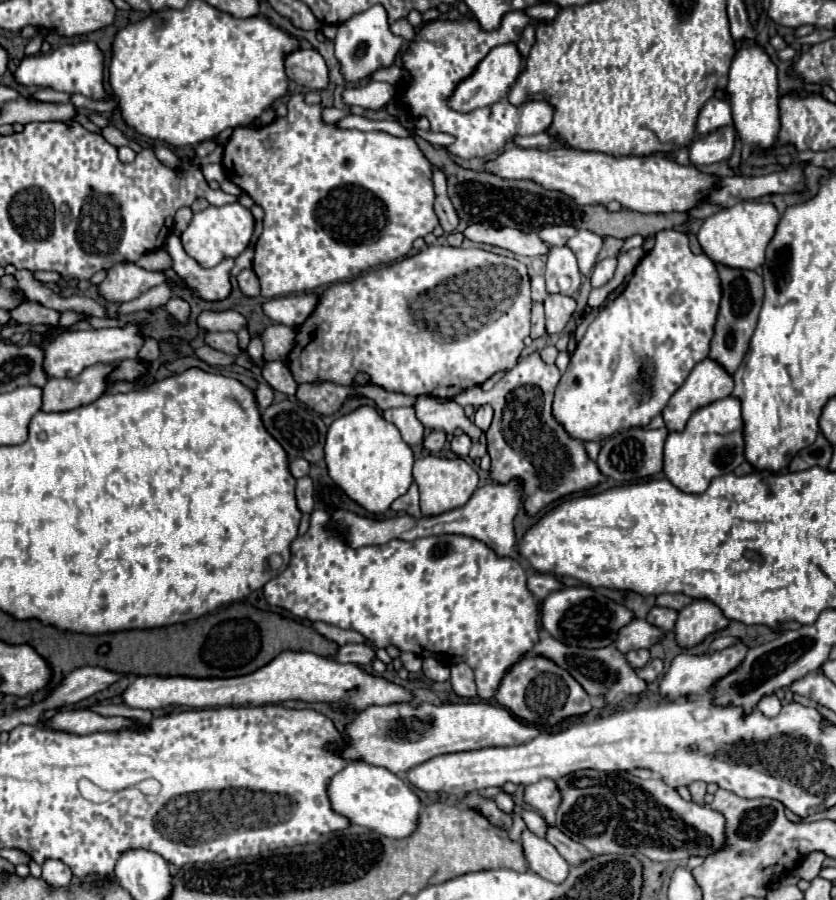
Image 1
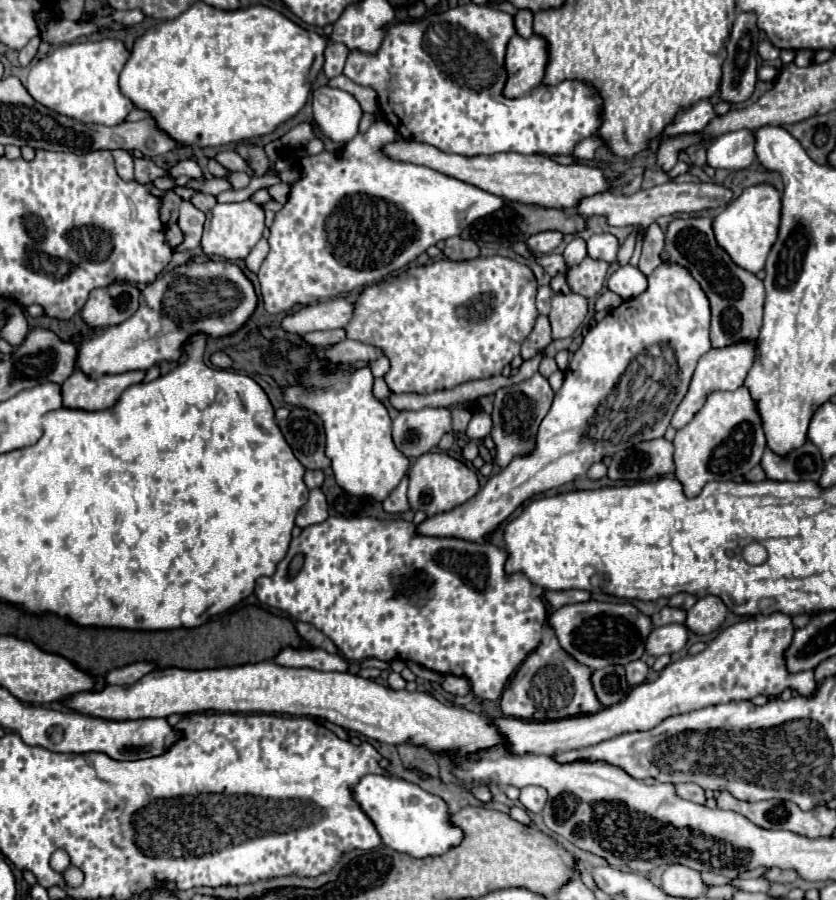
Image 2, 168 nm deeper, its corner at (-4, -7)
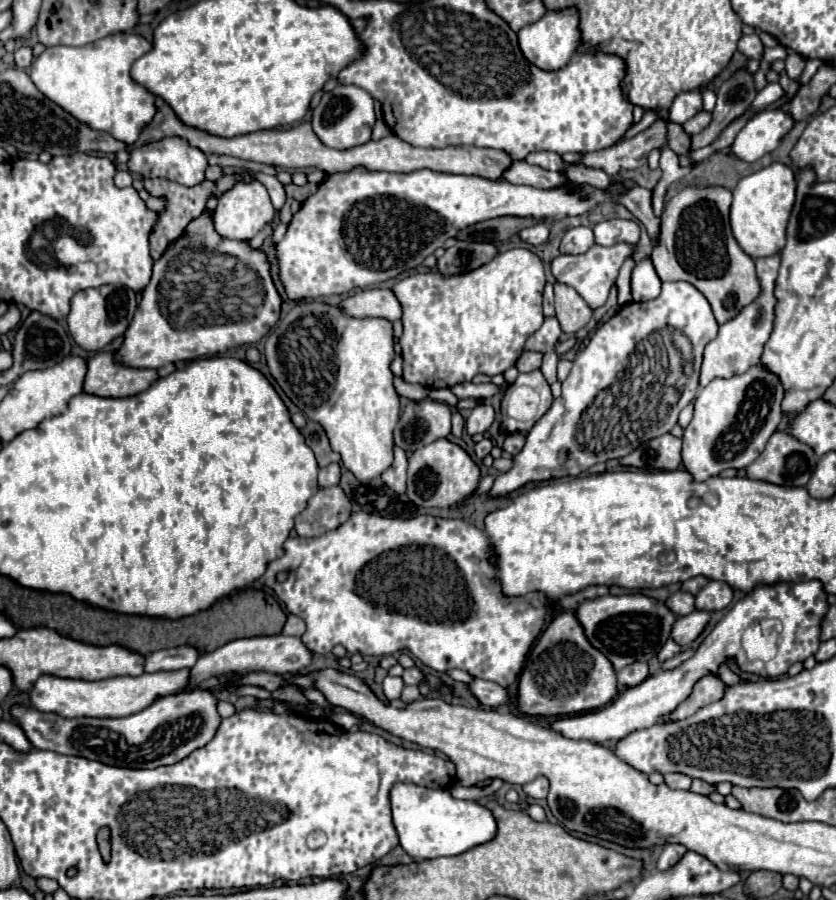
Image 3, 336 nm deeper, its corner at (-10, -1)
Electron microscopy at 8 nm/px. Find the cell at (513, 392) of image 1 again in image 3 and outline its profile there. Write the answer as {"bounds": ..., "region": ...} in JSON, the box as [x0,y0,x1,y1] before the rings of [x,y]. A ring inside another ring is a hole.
{"bounds":[500,370,552,434],"region":[[[540,370],[520,374],[514,384],[504,388],[500,406],[500,424],[506,434],[528,434],[528,430],[540,420],[552,406],[550,384]]]}

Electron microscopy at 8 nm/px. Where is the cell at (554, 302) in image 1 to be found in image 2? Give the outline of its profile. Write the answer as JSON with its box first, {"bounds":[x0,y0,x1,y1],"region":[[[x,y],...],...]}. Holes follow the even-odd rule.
{"bounds":[552,294,588,338],"region":[[[554,294],[552,296],[552,338],[568,338],[576,332],[576,328],[584,322],[588,314],[588,300],[580,294]]]}

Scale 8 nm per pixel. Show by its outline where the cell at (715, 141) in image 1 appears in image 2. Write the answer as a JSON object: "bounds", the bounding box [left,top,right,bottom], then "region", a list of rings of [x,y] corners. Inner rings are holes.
{"bounds":[708,130,756,170],"region":[[[736,130],[722,134],[708,148],[708,164],[712,168],[724,168],[724,170],[748,168],[756,160],[754,144],[756,140],[752,130]]]}

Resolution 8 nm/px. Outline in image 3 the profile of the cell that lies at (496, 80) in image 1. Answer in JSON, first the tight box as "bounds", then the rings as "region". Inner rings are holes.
{"bounds":[518,8,580,70],"region":[[[572,8],[560,12],[546,12],[538,22],[524,26],[518,32],[518,42],[524,58],[538,66],[540,70],[560,70],[566,66],[576,50],[580,48],[580,32],[578,32],[578,14]]]}

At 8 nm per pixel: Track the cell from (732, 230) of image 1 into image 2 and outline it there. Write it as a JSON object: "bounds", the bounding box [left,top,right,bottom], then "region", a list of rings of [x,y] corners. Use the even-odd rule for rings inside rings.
{"bounds":[714,184,782,272],"region":[[[756,184],[742,190],[716,218],[714,218],[714,234],[718,244],[730,254],[730,258],[748,272],[760,272],[766,264],[766,256],[776,242],[778,224],[780,224],[782,200],[780,192],[772,184]]]}

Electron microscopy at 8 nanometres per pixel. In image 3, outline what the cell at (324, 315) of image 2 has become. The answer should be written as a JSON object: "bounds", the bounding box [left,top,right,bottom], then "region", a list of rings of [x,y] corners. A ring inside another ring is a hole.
{"bounds":[338,288,402,320],"region":[[[380,288],[360,290],[354,296],[342,300],[338,308],[350,318],[398,320],[402,316],[400,302],[392,294],[392,290],[380,290]]]}

